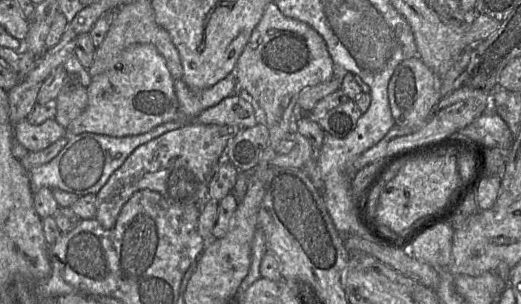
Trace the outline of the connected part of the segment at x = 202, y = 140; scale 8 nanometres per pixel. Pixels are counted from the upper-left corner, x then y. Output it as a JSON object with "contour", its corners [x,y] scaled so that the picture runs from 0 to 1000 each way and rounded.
{"contour":[[[369,401],[344,424],[319,434],[263,484],[184,638],[184,707],[180,717],[198,750],[217,750],[238,671],[259,632],[269,625],[303,632],[328,671],[378,674],[388,658],[393,668],[399,602],[417,549],[418,530],[426,510],[434,510],[438,470],[463,428],[445,411],[393,411]]]}

